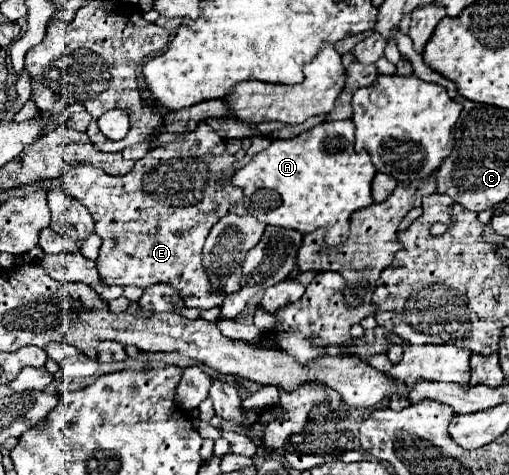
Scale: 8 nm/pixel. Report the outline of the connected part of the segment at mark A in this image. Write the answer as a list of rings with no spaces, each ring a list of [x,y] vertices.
[[[323,121],[311,131],[295,135],[291,139],[273,139],[271,145],[257,153],[243,169],[233,175],[233,185],[241,187],[245,193],[247,211],[265,225],[297,229],[301,233],[311,233],[319,227],[325,229],[325,239],[329,245],[337,245],[349,237],[349,217],[353,211],[373,203],[371,181],[375,167],[369,153],[355,153],[353,143],[353,121]]]

